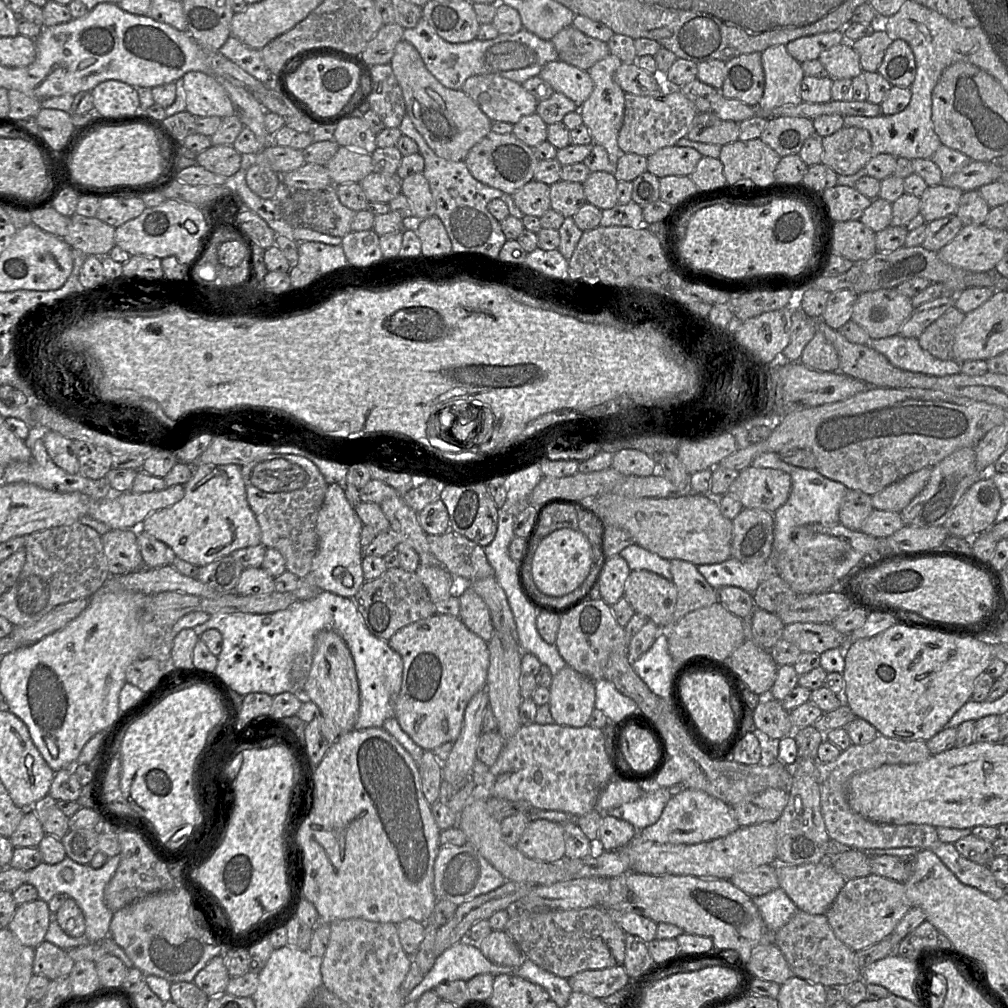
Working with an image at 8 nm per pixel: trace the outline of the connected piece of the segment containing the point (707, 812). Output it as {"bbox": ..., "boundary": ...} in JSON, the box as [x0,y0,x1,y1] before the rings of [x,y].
{"bbox":[637,788,740,844],"boundary":[[[683,788],[678,795],[672,796],[669,799],[659,820],[655,824],[639,830],[637,835],[642,840],[659,844],[698,844],[725,837],[736,831],[739,827],[740,825],[733,816],[731,807],[722,800],[700,790]]]}

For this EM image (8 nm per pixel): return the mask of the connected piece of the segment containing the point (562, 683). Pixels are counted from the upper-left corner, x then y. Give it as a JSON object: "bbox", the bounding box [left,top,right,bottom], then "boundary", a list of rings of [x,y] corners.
{"bbox":[548,665,595,727],"boundary":[[[568,665],[553,677],[548,705],[555,724],[570,727],[588,725],[595,709],[594,683]]]}

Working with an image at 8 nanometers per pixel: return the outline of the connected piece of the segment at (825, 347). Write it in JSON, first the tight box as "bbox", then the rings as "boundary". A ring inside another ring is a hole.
{"bbox":[799,330,839,372],"boundary":[[[819,330],[805,346],[799,362],[810,369],[821,372],[839,371],[838,354]]]}

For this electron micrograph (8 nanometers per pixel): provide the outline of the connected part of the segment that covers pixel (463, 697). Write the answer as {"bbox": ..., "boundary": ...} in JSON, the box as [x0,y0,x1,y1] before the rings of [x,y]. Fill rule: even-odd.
{"bbox":[388,614,489,751],"boundary":[[[435,614],[425,619],[421,619],[398,630],[389,640],[388,645],[395,650],[403,660],[403,674],[400,693],[394,704],[394,714],[402,730],[420,746],[424,751],[433,751],[435,748],[446,742],[455,742],[459,737],[464,720],[464,712],[471,698],[480,690],[486,687],[487,674],[489,668],[488,643],[478,635],[470,631],[459,617],[448,614]]]}

